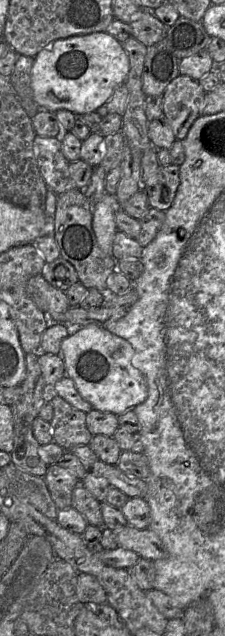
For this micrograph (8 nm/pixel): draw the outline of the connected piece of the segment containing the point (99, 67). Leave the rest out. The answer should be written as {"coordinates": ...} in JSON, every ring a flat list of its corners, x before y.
{"coordinates":[[107,32,59,39,34,57,31,70,34,99,41,110,66,109,82,116,107,103,113,92,125,83,129,68,129,57,122,43]]}

